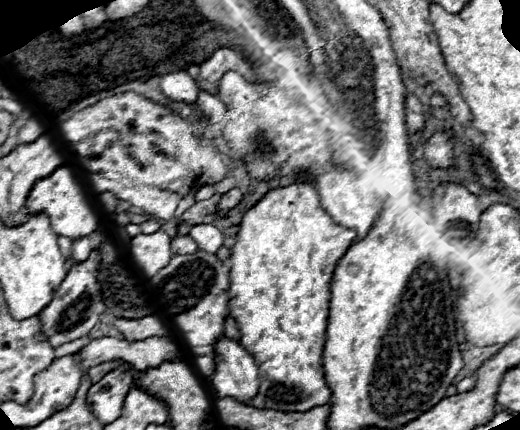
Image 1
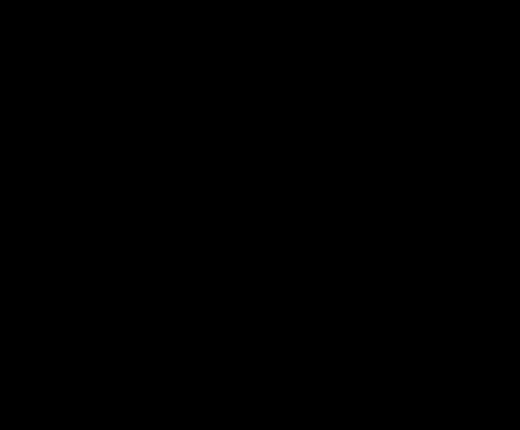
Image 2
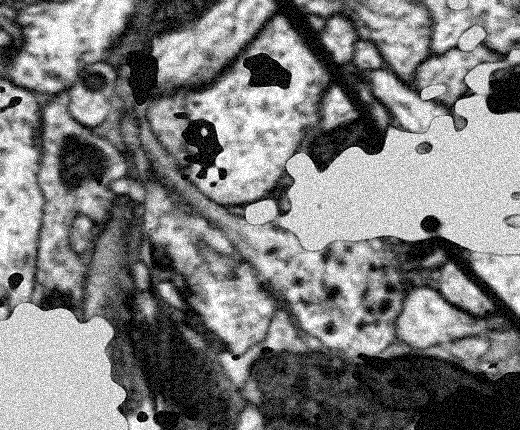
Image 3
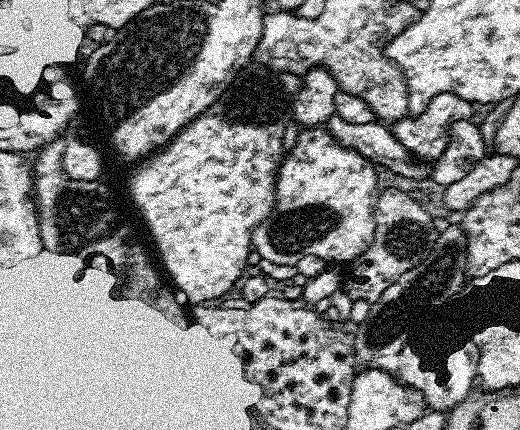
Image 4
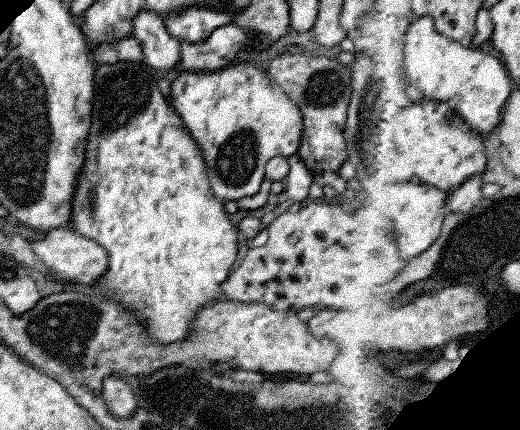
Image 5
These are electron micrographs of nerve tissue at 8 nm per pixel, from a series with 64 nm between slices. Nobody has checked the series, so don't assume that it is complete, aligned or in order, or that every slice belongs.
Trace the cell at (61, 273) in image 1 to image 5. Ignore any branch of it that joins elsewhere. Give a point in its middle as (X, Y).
(477, 86)

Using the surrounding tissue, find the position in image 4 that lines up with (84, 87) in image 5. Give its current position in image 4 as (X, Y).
(229, 73)

